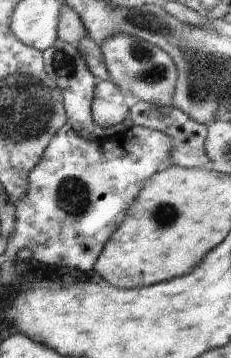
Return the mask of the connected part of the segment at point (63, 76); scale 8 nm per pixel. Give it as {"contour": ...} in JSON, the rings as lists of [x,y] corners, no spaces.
{"contour":[[[58,38],[48,49],[43,51],[43,62],[46,64],[48,75],[61,90],[67,123],[70,124],[70,127],[85,140],[114,135],[114,128],[101,128],[93,122],[91,103],[97,80],[88,69],[86,60],[79,52],[78,46]]]}

